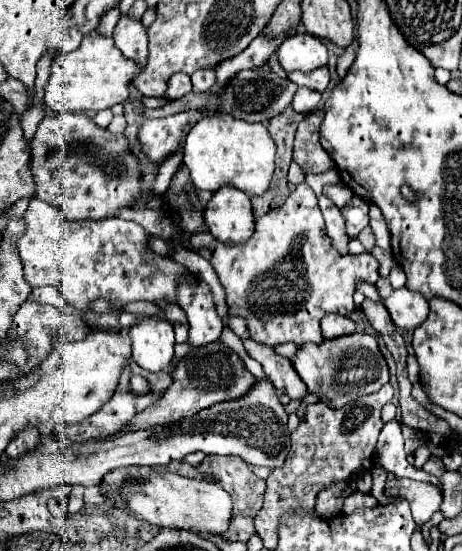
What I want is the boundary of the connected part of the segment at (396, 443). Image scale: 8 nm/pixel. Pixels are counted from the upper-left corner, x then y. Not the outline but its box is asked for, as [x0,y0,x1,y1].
[375,420,441,488]

